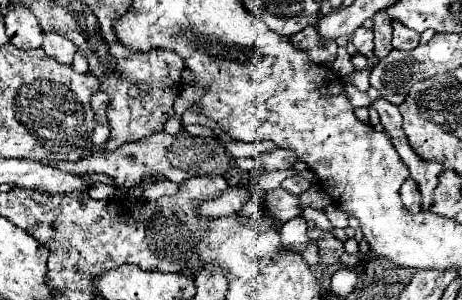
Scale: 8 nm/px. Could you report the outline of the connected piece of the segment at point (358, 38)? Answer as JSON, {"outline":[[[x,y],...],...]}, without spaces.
{"outline":[[[360,26],[360,28],[352,34],[352,42],[354,42],[356,50],[358,50],[360,54],[364,54],[364,56],[370,60],[370,66],[376,66],[378,58],[372,54],[372,50],[374,50],[372,40],[374,40],[372,30],[368,30],[368,28],[364,28],[364,26]]]}

